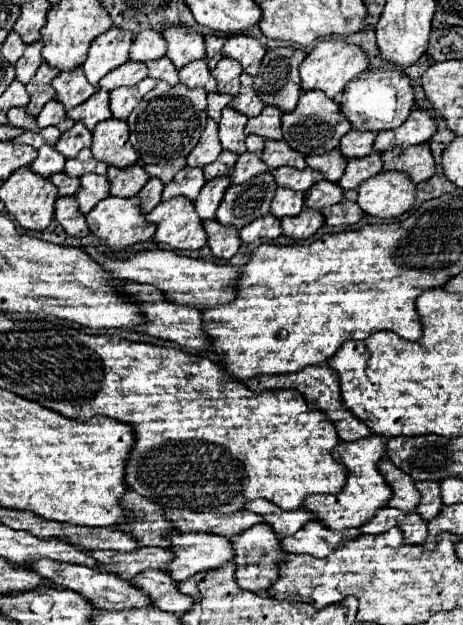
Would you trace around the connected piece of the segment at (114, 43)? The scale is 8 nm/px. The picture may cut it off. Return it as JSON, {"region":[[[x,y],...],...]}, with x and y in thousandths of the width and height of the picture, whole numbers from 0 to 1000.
{"region":[[[238,43],[229,53],[220,53],[199,66],[190,94],[177,104],[177,110],[190,130],[203,133],[203,139],[212,139],[212,130],[229,117],[276,98],[276,78],[285,66],[289,66],[289,53],[255,43]]]}

